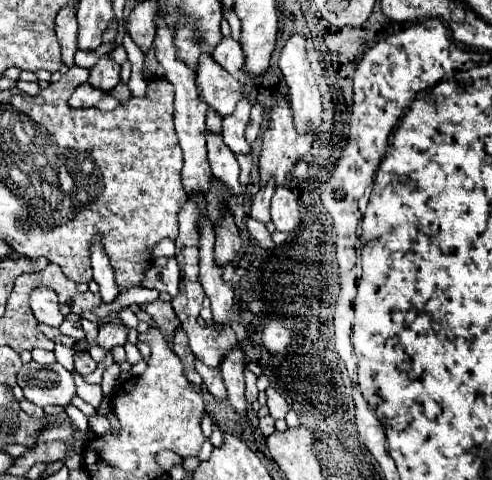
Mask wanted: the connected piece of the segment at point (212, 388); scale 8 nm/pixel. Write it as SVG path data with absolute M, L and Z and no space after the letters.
M196 359L196 371L202 375L206 389L216 399L226 399L226 387L224 387L224 379L220 375L220 367L208 367L200 359Z

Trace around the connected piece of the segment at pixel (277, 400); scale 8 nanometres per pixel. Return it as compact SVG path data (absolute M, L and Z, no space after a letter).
M268 387L268 389L266 389L266 395L268 395L268 409L270 409L270 415L272 415L274 419L284 419L286 413L290 411L286 399L284 399L274 387Z

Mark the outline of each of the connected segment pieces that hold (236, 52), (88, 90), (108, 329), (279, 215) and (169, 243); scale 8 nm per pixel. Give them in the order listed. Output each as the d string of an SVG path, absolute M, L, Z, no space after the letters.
M232 35L222 37L222 41L216 45L212 57L232 75L236 75L242 67L242 51L240 51L240 43L234 41Z
M84 83L84 85L76 87L76 91L72 93L72 97L70 97L68 103L72 103L72 107L94 107L106 95L108 95L106 91L96 89L90 83Z
M118 321L118 323L106 323L104 327L100 327L96 341L104 349L112 349L116 345L124 345L126 337L128 337L128 325L124 325L124 321Z
M280 185L272 199L272 223L276 231L292 233L300 223L299 204L288 185Z
M162 239L162 241L152 249L150 259L154 261L154 259L158 259L158 257L174 257L174 251L176 251L174 241L172 241L172 239Z

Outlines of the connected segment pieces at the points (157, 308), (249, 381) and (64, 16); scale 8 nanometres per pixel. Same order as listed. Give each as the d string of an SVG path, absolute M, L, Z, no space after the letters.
M158 299L158 301L154 301L154 303L144 305L142 309L152 315L156 327L158 327L164 335L168 335L168 337L172 337L174 331L180 327L180 321L178 321L178 317L176 317L176 313L174 313L174 309L172 309L170 303L162 303L162 301Z
M246 369L244 371L244 379L246 379L246 401L248 403L254 403L258 399L258 387L256 387L256 375Z
M68 5L68 7L60 9L58 17L56 17L56 35L58 35L58 41L60 41L60 49L62 49L62 61L68 67L74 65L76 31L78 31L76 5Z

